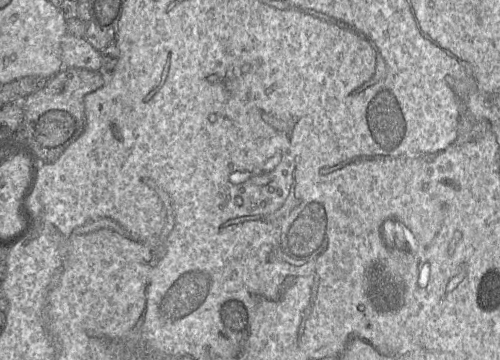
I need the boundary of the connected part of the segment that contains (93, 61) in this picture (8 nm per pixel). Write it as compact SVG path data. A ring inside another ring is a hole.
M66 33L61 42L61 60L64 68L81 68L99 71L102 55L86 38L78 38Z

